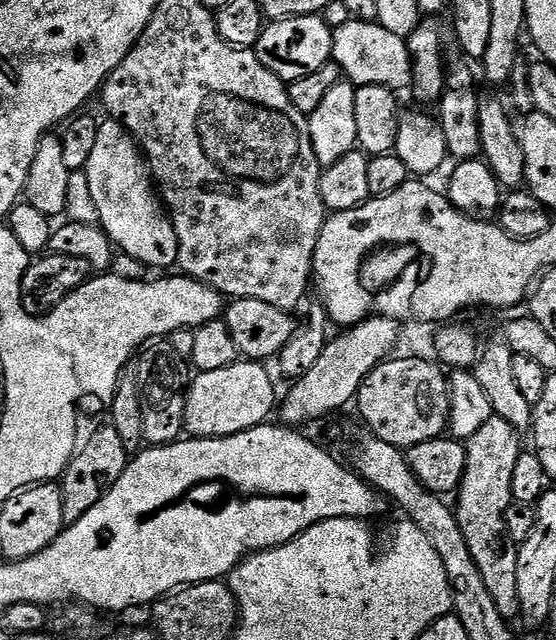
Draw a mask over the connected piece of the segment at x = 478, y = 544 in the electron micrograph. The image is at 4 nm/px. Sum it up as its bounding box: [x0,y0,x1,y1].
[454,421,521,621]

